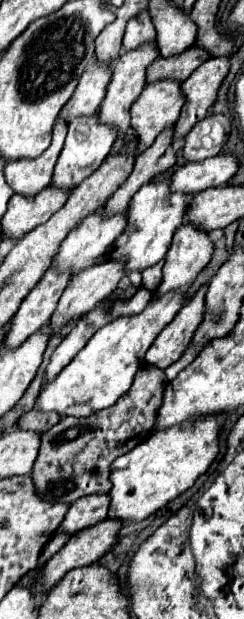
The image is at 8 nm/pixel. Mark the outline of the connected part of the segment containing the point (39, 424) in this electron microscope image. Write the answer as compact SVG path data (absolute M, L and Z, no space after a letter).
M30 410L28 414L24 414L24 416L18 420L16 428L20 428L20 430L32 430L32 432L42 434L42 432L50 430L58 420L60 420L60 416L56 416L56 412L44 414L44 412Z

